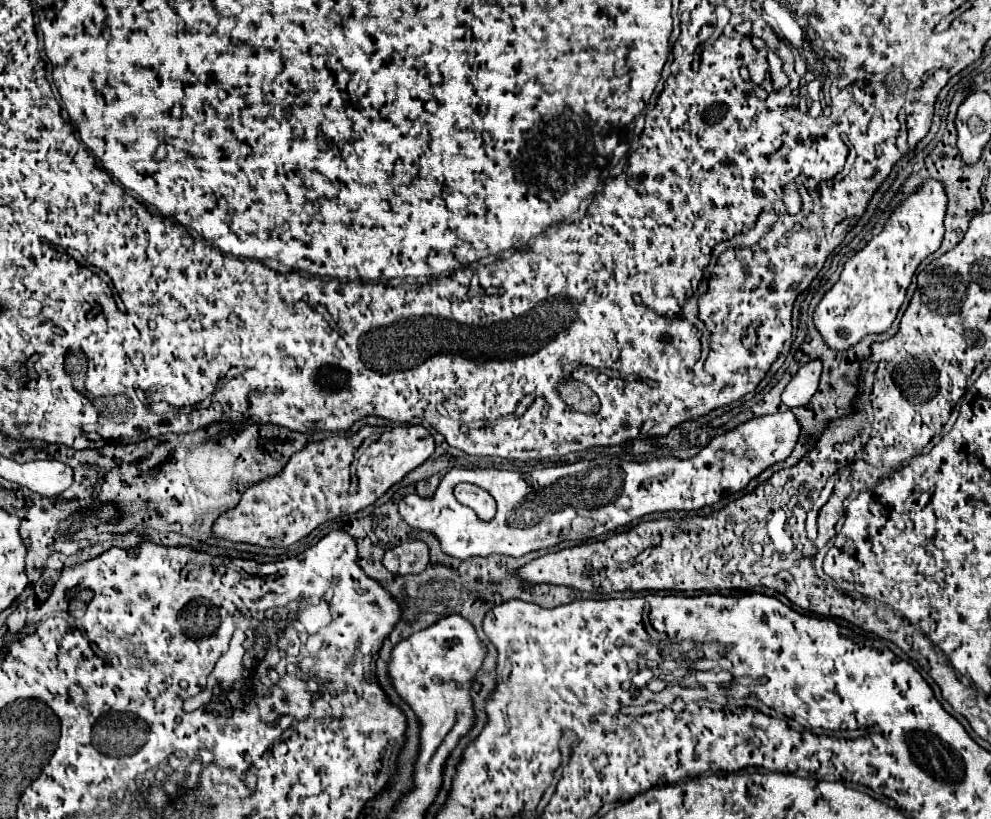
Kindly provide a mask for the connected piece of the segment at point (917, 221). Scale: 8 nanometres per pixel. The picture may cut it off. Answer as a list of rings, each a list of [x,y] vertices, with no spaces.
[[[925,179],[893,209],[883,231],[845,263],[839,281],[823,295],[813,313],[813,325],[829,349],[845,351],[867,335],[885,333],[891,327],[919,263],[941,245],[945,211],[947,195],[943,181]]]

